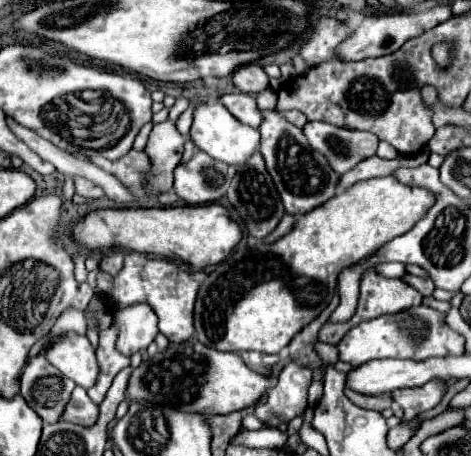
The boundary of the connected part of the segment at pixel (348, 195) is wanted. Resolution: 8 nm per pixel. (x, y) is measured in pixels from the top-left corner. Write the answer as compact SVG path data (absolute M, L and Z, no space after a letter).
M392 176L366 180L354 184L342 194L330 198L326 204L310 210L294 222L294 228L272 244L238 246L230 256L208 272L200 284L194 306L194 328L198 342L222 352L256 350L262 354L278 354L288 342L308 326L330 304L338 274L382 248L396 236L406 234L434 204L432 192L424 188L410 188L392 180Z

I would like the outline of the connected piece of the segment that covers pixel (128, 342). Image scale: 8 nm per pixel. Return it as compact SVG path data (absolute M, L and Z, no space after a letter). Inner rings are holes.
M130 304L130 308L112 310L112 326L118 328L116 348L124 356L146 348L158 334L156 316L148 304Z

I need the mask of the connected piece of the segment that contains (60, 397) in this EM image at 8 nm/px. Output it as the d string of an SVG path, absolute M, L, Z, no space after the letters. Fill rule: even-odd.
M38 354L24 368L20 394L44 422L58 422L74 386L56 368L48 368L48 360Z

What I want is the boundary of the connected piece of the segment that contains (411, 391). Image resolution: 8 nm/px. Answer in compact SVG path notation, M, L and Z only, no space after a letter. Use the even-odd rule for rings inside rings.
M430 380L430 384L424 384L418 388L402 388L390 396L404 410L404 420L412 420L418 412L436 408L440 404L440 400L446 394L446 392L442 392L442 388L446 388L446 384L448 382L444 382L444 380Z

